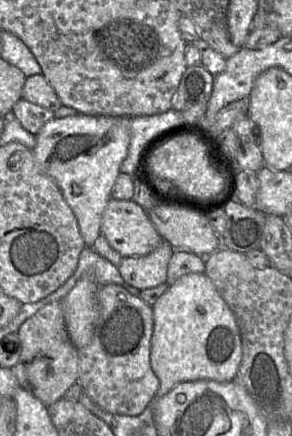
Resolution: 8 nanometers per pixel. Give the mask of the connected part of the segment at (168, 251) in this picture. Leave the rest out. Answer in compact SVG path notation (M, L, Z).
M167 242L141 257L124 257L118 266L123 280L139 290L166 283L169 261L175 249Z

